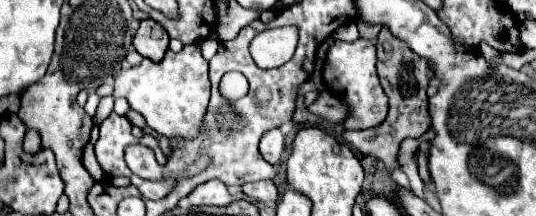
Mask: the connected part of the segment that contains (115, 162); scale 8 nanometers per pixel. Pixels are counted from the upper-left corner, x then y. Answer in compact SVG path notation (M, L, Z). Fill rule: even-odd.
M112 113L100 125L99 138L94 150L102 170L110 177L124 175L124 177L132 179L132 171L128 169L128 165L124 161L124 149L126 149L126 145L132 145L132 143L150 147L156 153L156 161L160 165L166 165L168 161L167 156L160 151L156 139L152 135L144 135L144 137L136 139L136 137L132 137L130 131L132 131L132 125L128 123L128 119L120 117L116 113Z

